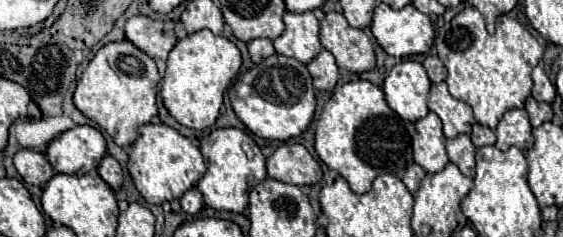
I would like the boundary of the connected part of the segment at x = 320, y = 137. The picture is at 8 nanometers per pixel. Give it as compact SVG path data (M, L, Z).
M350 80L334 88L334 94L318 120L314 148L320 160L346 178L356 194L368 192L378 174L402 178L412 160L412 144L404 122L390 110L384 92L366 80Z

